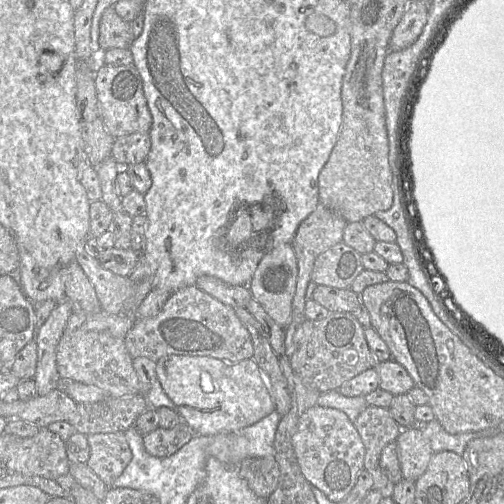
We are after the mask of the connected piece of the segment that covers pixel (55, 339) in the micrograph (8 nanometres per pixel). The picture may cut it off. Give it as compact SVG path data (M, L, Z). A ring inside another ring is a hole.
M70 302L57 303L46 322L36 334L36 371L33 377L38 396L44 396L61 385L56 365L56 348L73 313Z

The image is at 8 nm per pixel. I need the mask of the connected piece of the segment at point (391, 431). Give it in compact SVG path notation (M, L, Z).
M367 406L354 422L365 448L364 468L373 478L373 489L380 491L383 498L392 497L395 484L380 467L380 456L385 446L395 441L402 428L396 423L388 408Z

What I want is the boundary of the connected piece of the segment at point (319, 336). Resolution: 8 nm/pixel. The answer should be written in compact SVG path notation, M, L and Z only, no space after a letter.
M330 312L321 320L306 319L296 335L296 350L292 357L294 370L307 385L320 393L338 390L343 383L377 365L364 330L348 312Z

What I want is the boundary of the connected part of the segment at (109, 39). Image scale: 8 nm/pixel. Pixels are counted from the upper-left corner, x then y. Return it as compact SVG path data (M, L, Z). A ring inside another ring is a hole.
M113 6L108 7L100 20L98 39L100 47L103 50L129 49L134 39L131 23L123 20Z

